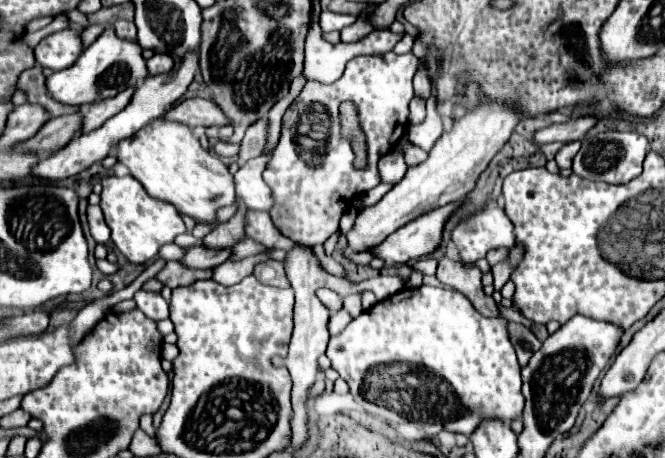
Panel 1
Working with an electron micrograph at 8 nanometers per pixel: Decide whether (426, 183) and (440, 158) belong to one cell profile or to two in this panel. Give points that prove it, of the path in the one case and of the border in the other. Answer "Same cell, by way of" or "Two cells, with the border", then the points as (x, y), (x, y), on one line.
Same cell, by way of (440, 172)

